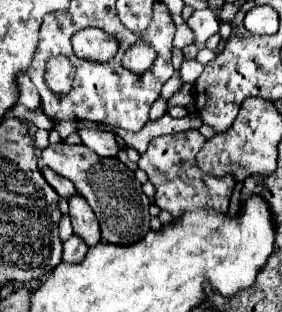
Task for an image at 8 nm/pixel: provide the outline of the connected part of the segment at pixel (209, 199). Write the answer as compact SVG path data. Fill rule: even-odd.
M196 129L174 133L174 135L162 135L150 141L148 151L138 161L140 169L146 171L148 175L148 181L156 187L154 203L160 209L168 211L172 217L180 217L186 211L198 211L204 207L214 207L218 211L228 209L230 195L236 181L232 175L216 177L198 169L196 155L204 147L204 143L206 143L206 137L202 137L202 133Z

